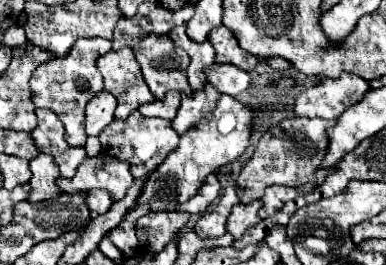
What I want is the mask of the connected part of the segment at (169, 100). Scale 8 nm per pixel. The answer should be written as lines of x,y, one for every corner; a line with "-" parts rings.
170,91
164,99
156,99
148,105
140,105
140,113
144,117
162,117
162,119
174,119
176,117
176,111
180,107
180,93
178,91

